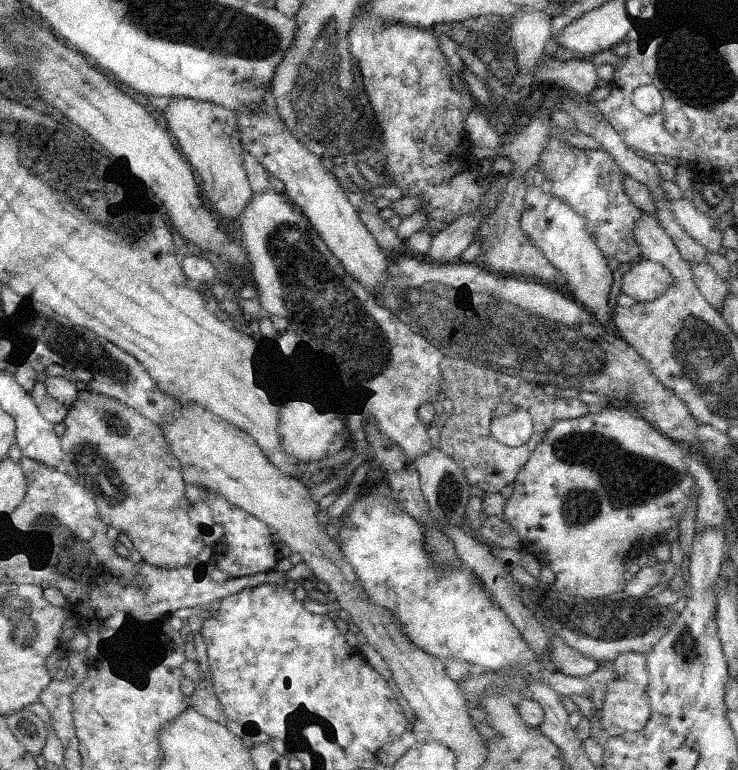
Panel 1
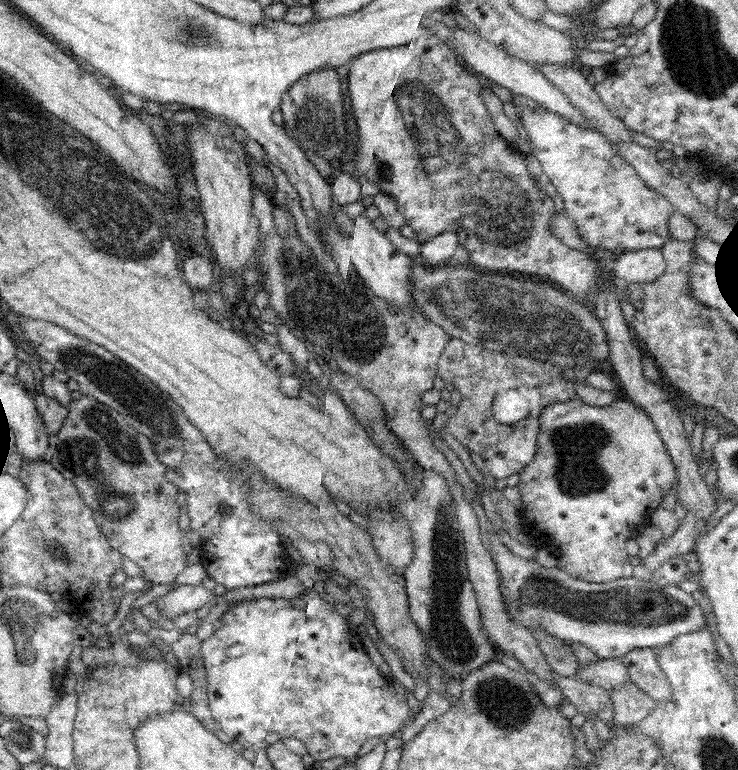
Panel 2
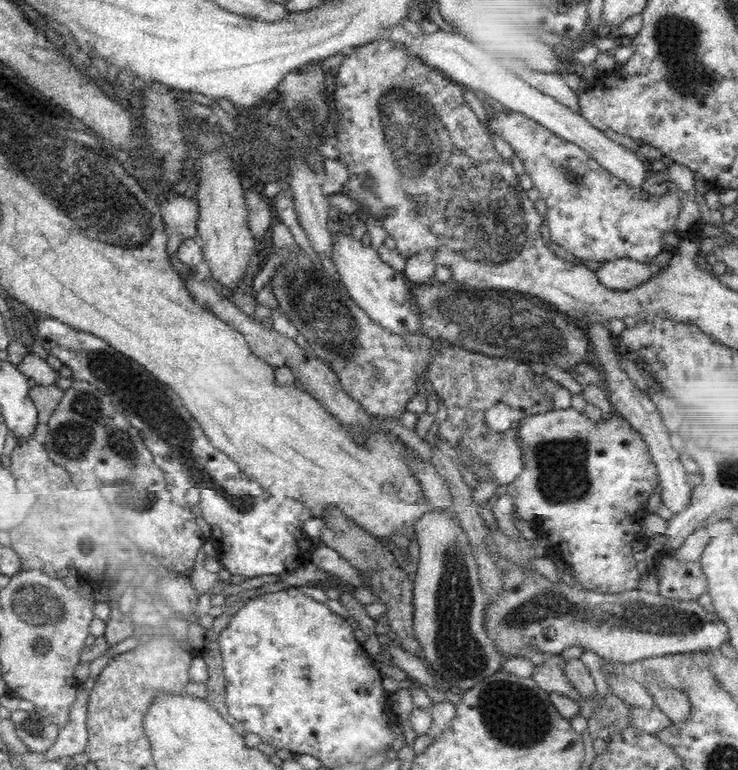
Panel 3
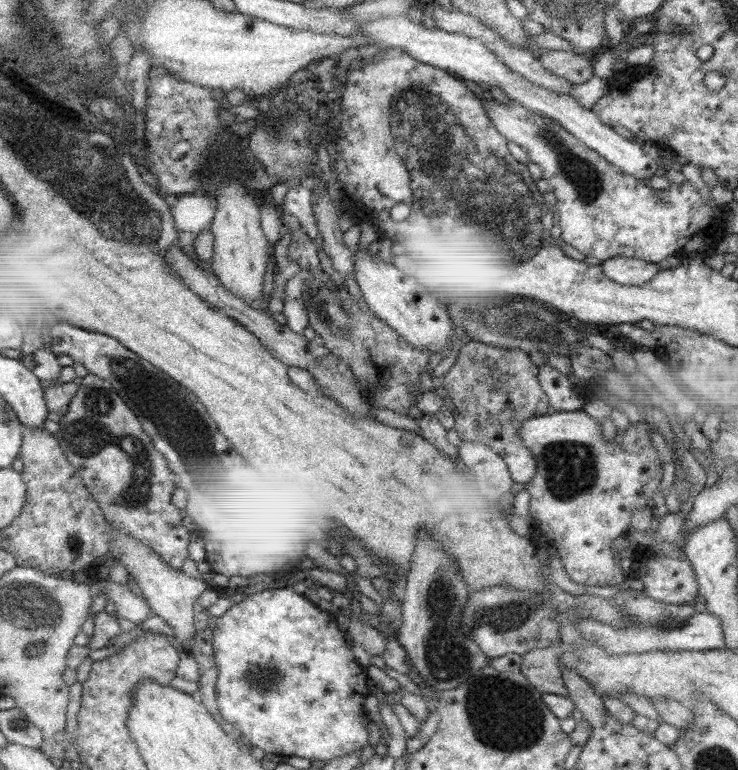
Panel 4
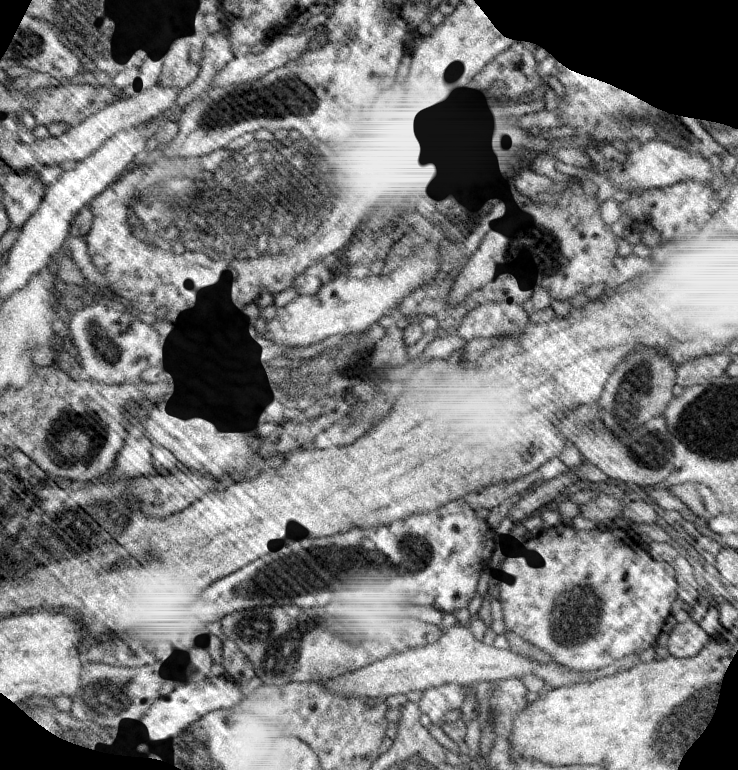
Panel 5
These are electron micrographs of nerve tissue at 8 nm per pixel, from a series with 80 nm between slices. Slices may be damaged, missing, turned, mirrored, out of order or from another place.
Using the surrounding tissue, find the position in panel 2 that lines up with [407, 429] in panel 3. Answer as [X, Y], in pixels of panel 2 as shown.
[420, 418]

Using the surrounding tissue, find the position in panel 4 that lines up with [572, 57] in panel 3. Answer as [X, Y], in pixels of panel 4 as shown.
[583, 57]

